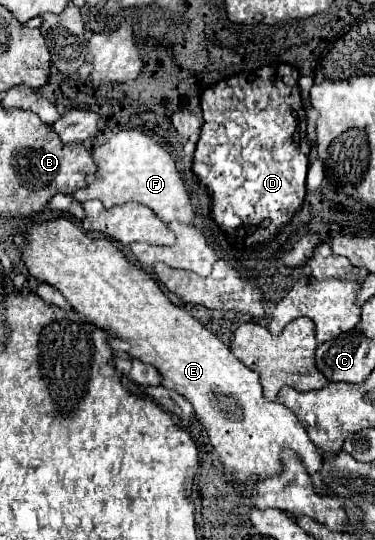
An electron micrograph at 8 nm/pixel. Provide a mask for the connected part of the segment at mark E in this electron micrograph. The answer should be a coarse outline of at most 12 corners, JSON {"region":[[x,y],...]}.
{"region":[[61,217],[21,251],[93,325],[193,405],[253,485],[321,455],[259,375],[111,239]]}

